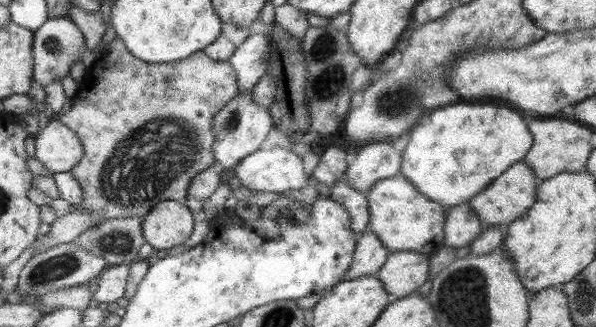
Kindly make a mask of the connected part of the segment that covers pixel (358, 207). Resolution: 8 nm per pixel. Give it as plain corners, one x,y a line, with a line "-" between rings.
337,181
333,184
332,195
333,201
338,202
349,213
350,226
354,234
359,236
368,226
369,209
367,206
366,194
363,194
346,182

